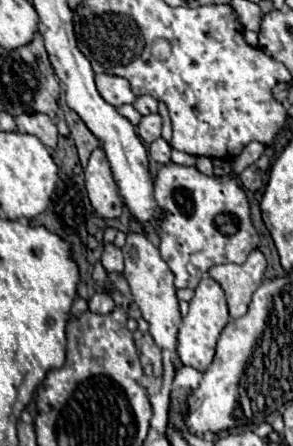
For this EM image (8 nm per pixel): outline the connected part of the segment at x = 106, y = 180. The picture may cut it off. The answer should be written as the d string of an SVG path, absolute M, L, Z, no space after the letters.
M98 146L92 152L84 176L86 176L86 192L94 210L104 218L118 218L124 210L124 200L118 194L118 186L102 146Z

